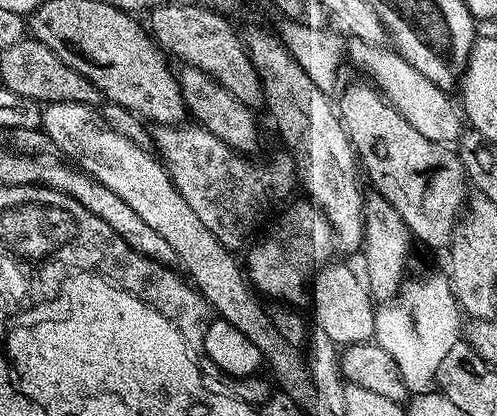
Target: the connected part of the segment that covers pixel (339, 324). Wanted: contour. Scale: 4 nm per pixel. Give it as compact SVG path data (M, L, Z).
M329 262L313 275L310 281L310 301L316 315L315 327L320 328L337 346L366 344L376 334L376 308L368 285L344 264Z

